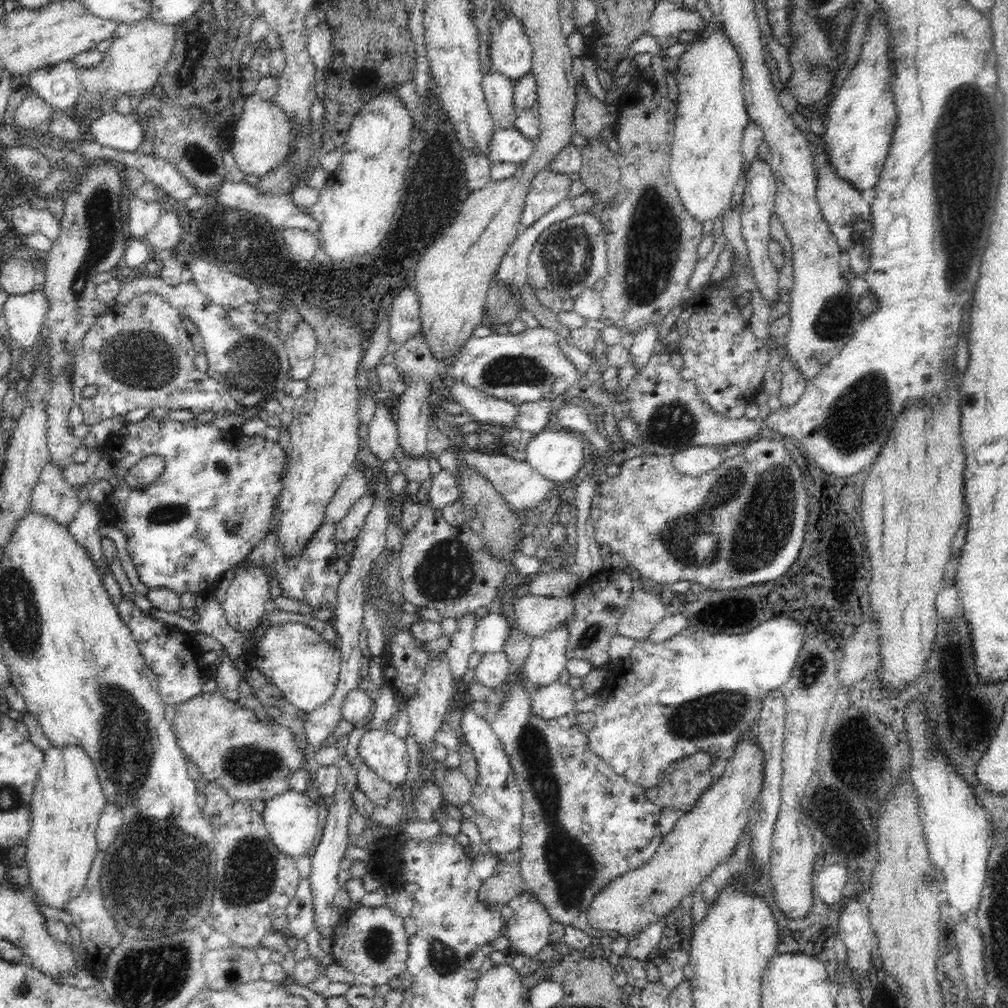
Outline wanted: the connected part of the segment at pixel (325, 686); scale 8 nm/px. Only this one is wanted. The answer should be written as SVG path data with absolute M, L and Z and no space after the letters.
M284 622L269 627L256 643L254 650L243 657L243 666L259 670L297 710L312 712L334 694L342 667L341 651L330 645L314 628L300 622Z

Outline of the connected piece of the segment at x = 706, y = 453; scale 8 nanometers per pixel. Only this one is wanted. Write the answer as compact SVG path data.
M688 447L670 456L674 467L686 476L697 477L718 468L725 459L722 449L717 447Z

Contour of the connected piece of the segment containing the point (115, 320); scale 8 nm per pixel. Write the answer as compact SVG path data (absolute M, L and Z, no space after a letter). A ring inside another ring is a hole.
M144 292L134 296L128 304L115 304L111 306L104 314L98 316L97 322L88 330L86 336L83 338L80 344L80 349L77 350L74 358L74 368L72 370L71 385L73 390L73 404L81 408L83 412L83 423L88 426L92 426L101 420L119 418L122 419L128 412L135 408L169 408L170 410L190 410L196 415L202 412L210 410L210 412L225 412L225 414L244 414L247 408L239 403L216 379L207 375L207 373L200 372L194 366L194 357L196 352L192 346L191 335L186 331L186 327L182 323L181 314L174 308L171 307L164 299L158 294L153 292ZM86 386L96 386L96 392L90 398L84 398L82 396L82 388Z

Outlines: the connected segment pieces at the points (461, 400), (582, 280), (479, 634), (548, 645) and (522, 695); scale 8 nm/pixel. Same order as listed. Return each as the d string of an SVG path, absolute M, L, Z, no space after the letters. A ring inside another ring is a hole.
M458 380L453 382L447 393L450 401L462 405L478 422L514 425L517 406L512 402L496 398Z
M588 212L551 224L538 236L528 256L527 276L536 292L549 291L563 302L573 300L584 289L607 275L606 237L598 214Z
M493 610L476 622L473 649L482 655L504 652L504 646L512 634L510 621L502 613Z
M562 624L552 632L531 640L530 656L524 666L525 678L531 684L542 687L558 681L568 661L565 656L568 637L568 624Z
M514 675L509 680L509 685L507 686L507 691L505 693L506 696L503 698L503 703L501 704L499 711L493 716L491 729L499 738L499 741L504 745L504 750L509 756L515 779L522 791L523 820L521 822L521 843L518 854L520 856L519 866L522 877L522 890L532 894L532 897L538 899L538 901L546 907L546 910L552 917L552 922L559 922L564 926L573 926L574 928L578 928L588 933L588 936L591 937L595 936L602 940L608 938L610 937L608 934L599 932L590 926L587 915L590 903L593 901L596 894L598 894L598 891L602 890L618 875L644 865L645 862L648 862L648 860L653 857L653 854L658 850L658 847L662 844L662 839L664 838L660 831L660 823L658 822L664 808L658 804L658 802L652 803L648 801L645 795L645 788L632 784L623 778L623 776L616 774L614 769L607 762L604 762L604 760L593 752L589 747L589 733L582 732L578 728L577 710L550 720L538 717L538 715L532 711L531 692L524 687L524 679L522 679L520 675Z

